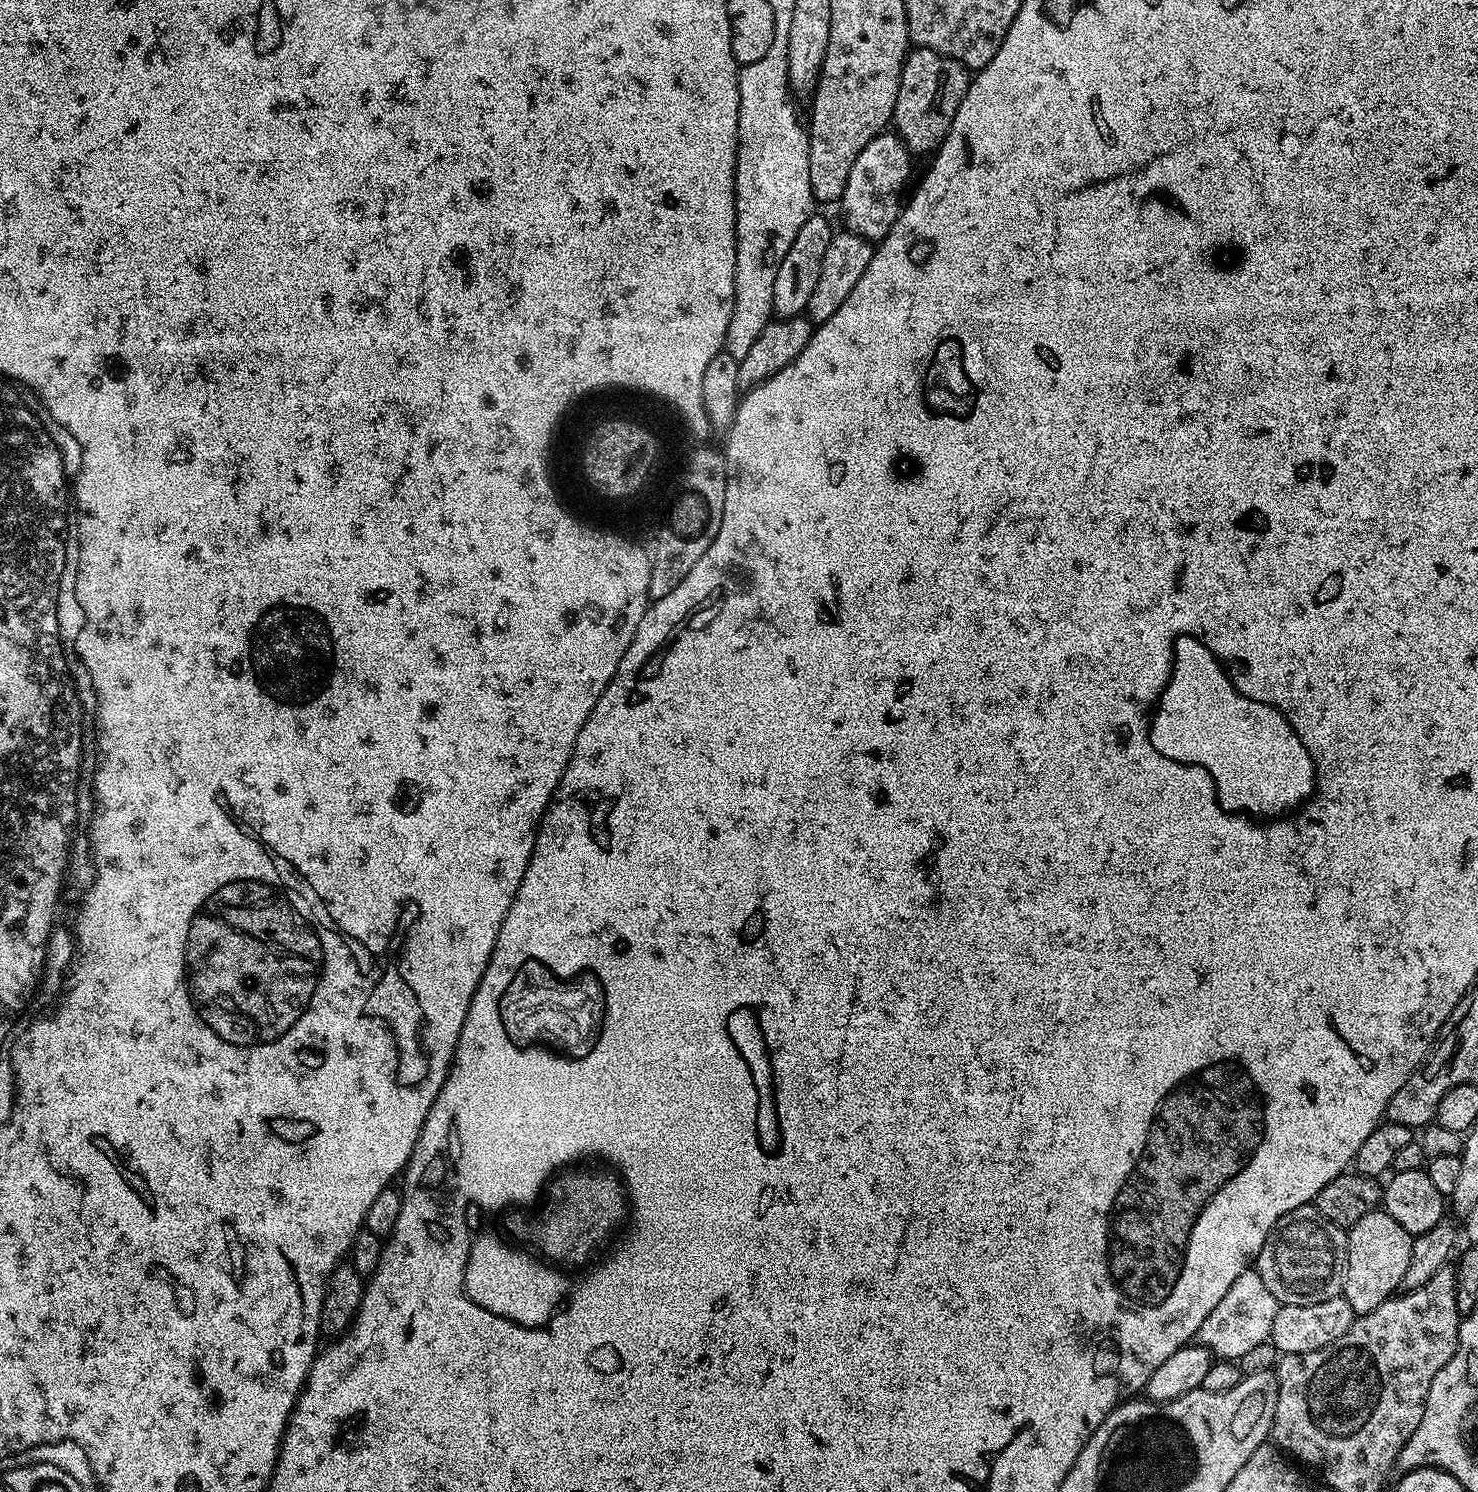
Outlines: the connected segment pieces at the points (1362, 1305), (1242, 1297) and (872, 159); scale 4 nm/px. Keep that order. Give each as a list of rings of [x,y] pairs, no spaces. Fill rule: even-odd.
[[[1377,1210],[1358,1218],[1358,1222],[1354,1222],[1354,1226],[1347,1229],[1347,1234],[1348,1267],[1342,1295],[1346,1302],[1350,1302],[1356,1316],[1365,1316],[1370,1310],[1382,1306],[1382,1302],[1393,1299],[1397,1295],[1398,1289],[1406,1278],[1406,1269],[1410,1267],[1410,1254],[1414,1238],[1406,1230],[1402,1230],[1402,1226],[1398,1226],[1398,1222],[1394,1222],[1394,1218],[1390,1218],[1390,1214],[1383,1210]]]
[[[1254,1270],[1243,1272],[1236,1279],[1234,1286],[1226,1290],[1226,1298],[1210,1310],[1210,1318],[1202,1322],[1198,1340],[1203,1347],[1221,1360],[1239,1361],[1242,1354],[1248,1353],[1253,1346],[1265,1343],[1272,1335],[1274,1314],[1278,1314],[1279,1302],[1266,1290],[1262,1278]]]
[[[885,130],[879,136],[875,136],[854,158],[854,166],[850,166],[850,178],[846,178],[846,190],[844,197],[839,200],[839,207],[844,207],[844,224],[847,231],[858,234],[862,238],[873,242],[879,242],[888,235],[894,222],[900,216],[902,199],[900,195],[904,192],[904,183],[908,180],[908,171],[912,168],[913,157],[908,151],[907,145],[900,139],[895,131]]]

